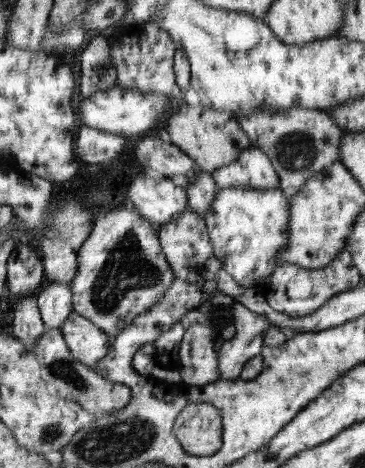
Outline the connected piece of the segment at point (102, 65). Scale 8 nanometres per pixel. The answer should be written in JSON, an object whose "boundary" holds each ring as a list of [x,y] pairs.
{"boundary":[[[102,35],[91,39],[81,50],[81,95],[91,97],[95,92],[115,87],[117,70],[111,62],[111,46]]]}

